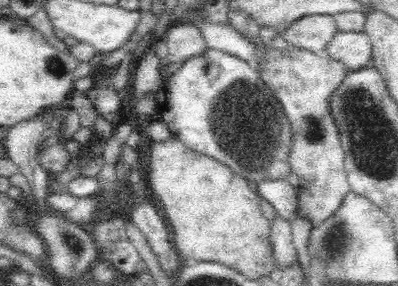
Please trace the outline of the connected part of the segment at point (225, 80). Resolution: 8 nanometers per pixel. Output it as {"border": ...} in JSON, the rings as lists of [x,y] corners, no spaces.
{"border":[[[208,48],[202,55],[186,59],[176,73],[163,81],[161,90],[155,93],[157,113],[166,125],[188,149],[210,156],[226,164],[234,173],[247,179],[252,185],[263,179],[286,179],[291,173],[289,147],[291,141],[288,118],[272,91],[262,82],[256,68],[235,55]]]}

